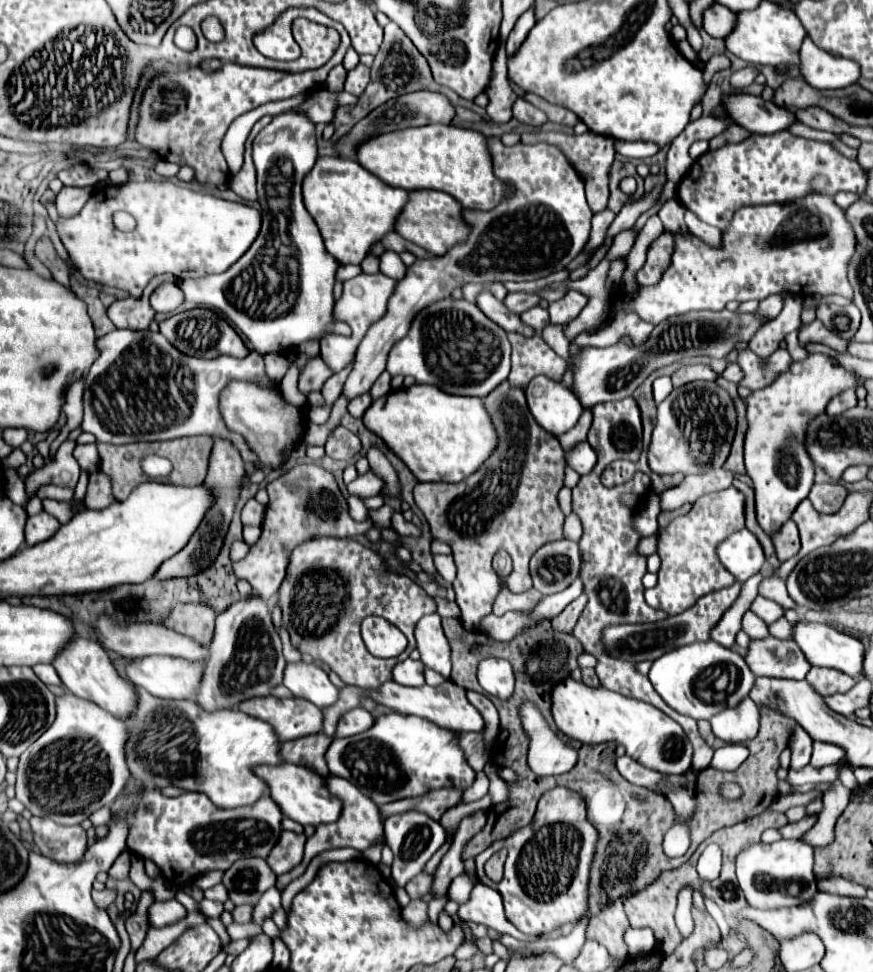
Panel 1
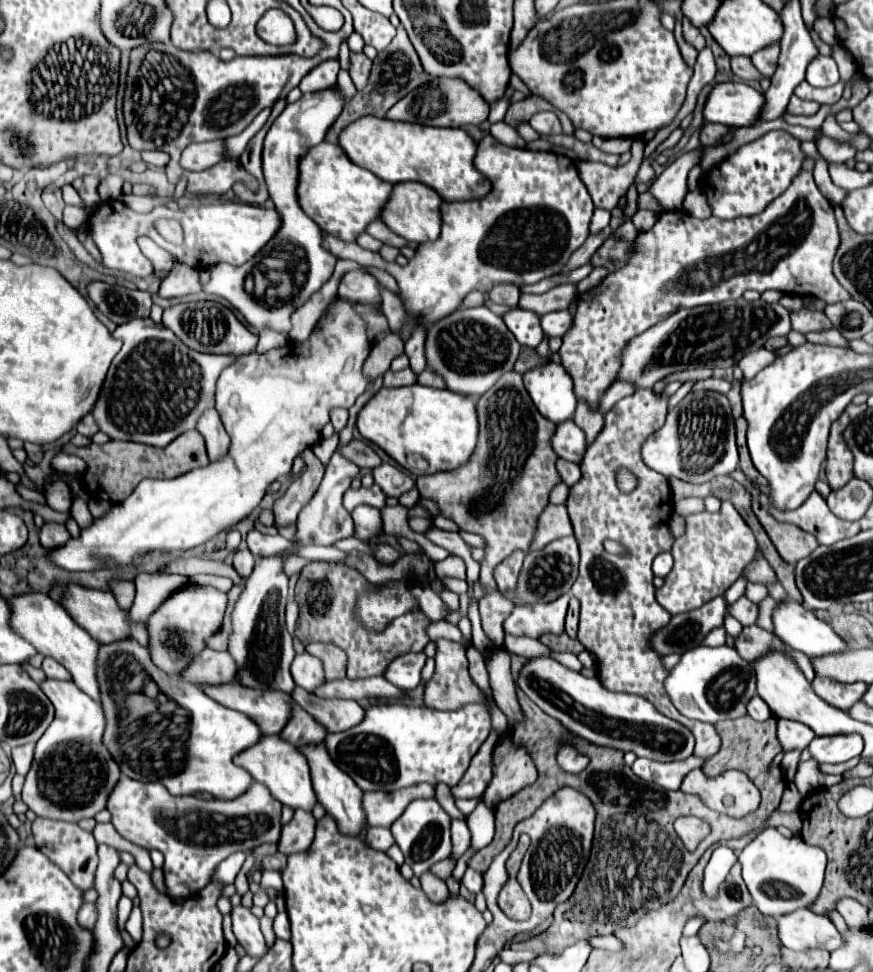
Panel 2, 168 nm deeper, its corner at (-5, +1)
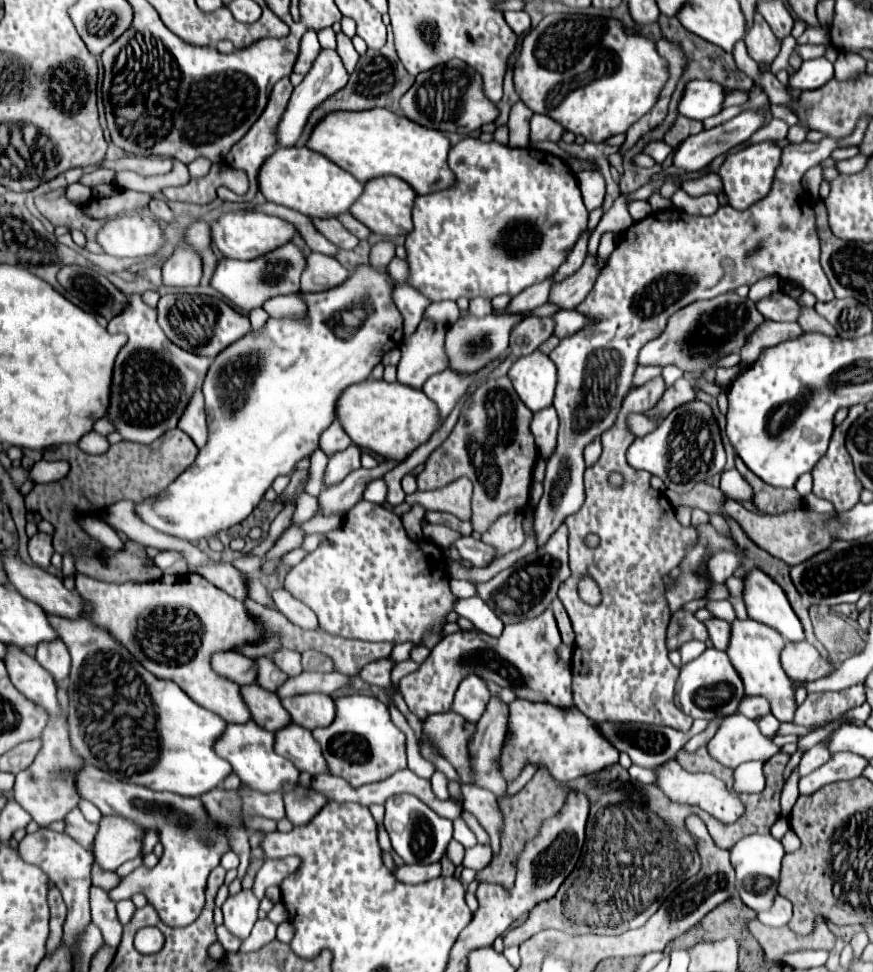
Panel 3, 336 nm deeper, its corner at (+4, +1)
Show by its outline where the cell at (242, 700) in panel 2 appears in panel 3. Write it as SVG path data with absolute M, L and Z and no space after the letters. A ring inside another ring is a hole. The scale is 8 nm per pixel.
M78 573L76 589L82 597L94 601L94 617L88 619L110 629L152 675L172 679L192 701L218 713L226 723L252 721L240 687L210 669L210 653L232 651L262 637L260 625L252 621L242 601L226 595L196 573L162 575L146 583L108 583Z

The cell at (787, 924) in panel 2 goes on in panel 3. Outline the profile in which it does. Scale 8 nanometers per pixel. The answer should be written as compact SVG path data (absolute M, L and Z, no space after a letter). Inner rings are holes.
M778 895L774 899L772 909L766 913L758 913L758 919L768 927L784 927L792 919L792 905L790 905L790 901L786 901L784 897Z

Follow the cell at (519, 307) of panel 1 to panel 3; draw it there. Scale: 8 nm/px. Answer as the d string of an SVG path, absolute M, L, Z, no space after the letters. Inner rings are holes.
M586 257L584 265L574 275L566 277L564 281L560 281L550 289L548 303L558 305L560 309L576 309L576 305L584 301L586 293L590 293L598 277L598 269L594 263L596 263L596 257Z

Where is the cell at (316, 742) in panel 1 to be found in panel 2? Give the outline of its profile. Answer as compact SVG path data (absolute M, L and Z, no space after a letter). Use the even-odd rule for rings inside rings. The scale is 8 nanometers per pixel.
M299 705L295 707L295 717L291 717L291 721L287 721L287 725L283 727L281 737L289 743L293 743L295 747L303 747L307 743L321 743L325 739L327 731L323 725L319 725L309 713L305 713Z

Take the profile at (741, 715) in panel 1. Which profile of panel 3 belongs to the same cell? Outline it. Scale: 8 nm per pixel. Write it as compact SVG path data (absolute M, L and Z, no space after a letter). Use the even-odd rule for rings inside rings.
M748 697L748 699L740 701L738 711L742 715L746 715L748 719L756 719L756 717L762 717L762 715L770 713L770 705L764 697Z

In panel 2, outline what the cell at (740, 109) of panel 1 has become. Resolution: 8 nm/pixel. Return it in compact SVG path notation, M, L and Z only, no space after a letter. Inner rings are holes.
M715 83L707 95L703 117L727 127L749 127L759 119L763 101L763 95L745 83Z

